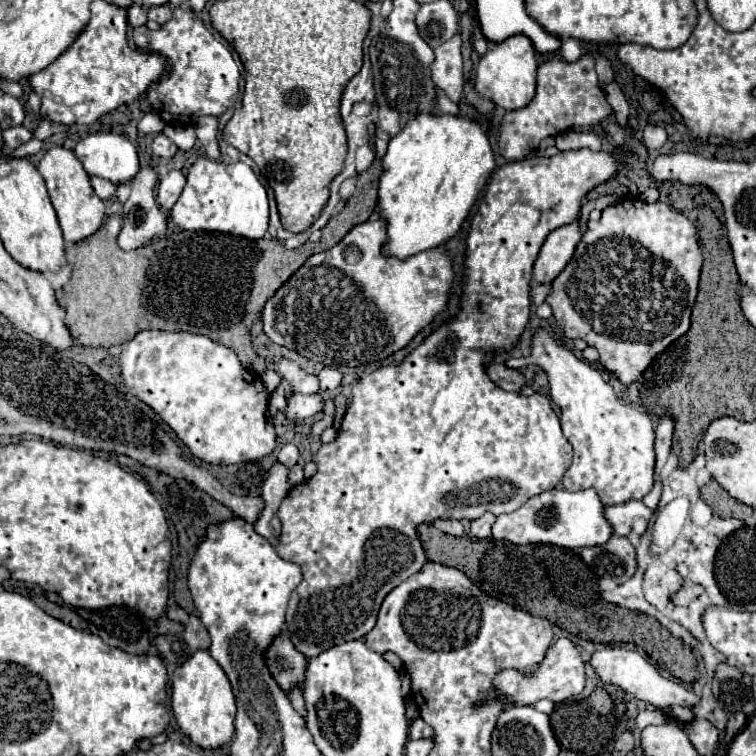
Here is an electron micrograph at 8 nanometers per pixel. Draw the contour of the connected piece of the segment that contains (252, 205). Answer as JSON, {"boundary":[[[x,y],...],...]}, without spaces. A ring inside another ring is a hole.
{"boundary":[[[198,157],[186,173],[186,187],[170,211],[170,221],[180,229],[220,231],[248,239],[262,239],[268,229],[266,189],[242,161],[222,163]]]}

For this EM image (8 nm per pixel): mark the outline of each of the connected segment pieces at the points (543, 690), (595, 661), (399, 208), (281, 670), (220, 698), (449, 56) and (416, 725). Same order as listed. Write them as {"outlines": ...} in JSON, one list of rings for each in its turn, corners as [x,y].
{"outlines":[[[[560,637],[550,645],[536,671],[526,675],[516,669],[502,669],[494,675],[492,683],[494,691],[502,695],[504,705],[534,705],[540,699],[550,699],[554,703],[560,703],[576,697],[584,689],[584,661],[580,657],[578,647],[568,637]]],[[[612,645],[612,647],[604,647],[600,651],[594,651],[590,657],[590,665],[602,683],[612,683],[612,685],[632,693],[636,699],[654,705],[656,709],[664,709],[670,705],[682,705],[682,707],[698,705],[698,697],[690,689],[686,689],[678,681],[662,677],[660,671],[632,645],[616,645],[616,647]]],[[[416,115],[390,139],[382,159],[378,209],[386,223],[384,257],[408,259],[444,245],[462,227],[482,193],[494,163],[490,141],[482,127],[458,115]]],[[[280,633],[272,639],[270,647],[264,653],[264,659],[270,675],[286,695],[290,695],[292,689],[304,687],[308,659],[294,647],[286,633]]],[[[208,649],[196,651],[172,675],[172,711],[184,735],[200,749],[220,749],[232,741],[236,699],[230,681]]],[[[456,33],[450,41],[434,49],[436,59],[432,63],[432,81],[442,89],[454,103],[460,103],[464,95],[464,73],[462,73],[462,55],[460,55],[462,37]]],[[[416,717],[410,725],[410,739],[422,739],[422,737],[432,737],[432,727],[424,723],[422,717]]]]}

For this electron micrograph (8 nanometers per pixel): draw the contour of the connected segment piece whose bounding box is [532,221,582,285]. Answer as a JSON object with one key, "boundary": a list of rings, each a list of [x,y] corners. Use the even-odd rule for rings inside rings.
{"boundary":[[[580,221],[554,229],[546,237],[546,241],[538,253],[538,259],[536,259],[534,271],[532,271],[532,281],[536,285],[552,283],[558,277],[558,273],[566,267],[566,263],[572,259],[576,245],[580,243],[580,237],[582,237]]]}

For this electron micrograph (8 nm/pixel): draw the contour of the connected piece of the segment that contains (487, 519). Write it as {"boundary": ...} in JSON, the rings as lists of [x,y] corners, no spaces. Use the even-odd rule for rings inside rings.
{"boundary":[[[484,513],[482,517],[474,519],[474,521],[470,523],[470,531],[472,531],[472,535],[478,537],[478,539],[488,539],[488,537],[490,537],[490,529],[492,529],[494,519],[496,519],[496,517],[494,517],[492,513]]]}

